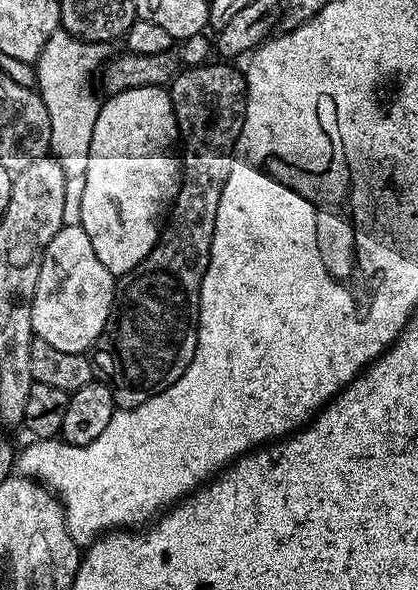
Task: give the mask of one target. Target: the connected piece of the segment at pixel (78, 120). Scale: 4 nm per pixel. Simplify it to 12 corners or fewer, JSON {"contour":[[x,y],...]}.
{"contour":[[59,29],[37,58],[52,158],[83,177],[106,48]]}

